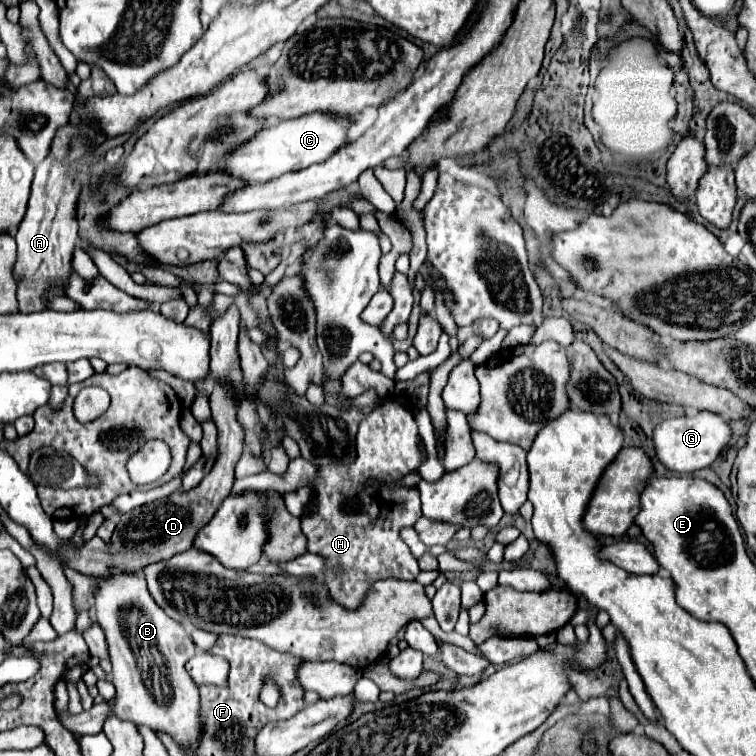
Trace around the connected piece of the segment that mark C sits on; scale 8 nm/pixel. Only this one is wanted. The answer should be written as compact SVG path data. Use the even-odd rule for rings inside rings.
M312 112L294 120L280 120L266 126L250 142L234 150L224 162L224 172L244 178L250 184L264 184L282 174L304 170L306 166L324 162L336 150L348 144L348 126L342 124L342 118L332 112Z

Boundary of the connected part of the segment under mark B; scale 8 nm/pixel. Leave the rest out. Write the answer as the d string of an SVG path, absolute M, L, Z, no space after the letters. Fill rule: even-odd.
M110 568L108 576L100 576L96 582L96 614L98 614L98 624L106 632L106 644L108 644L108 656L112 662L112 678L116 689L115 703L109 707L109 703L94 704L88 711L80 712L78 716L74 714L60 714L62 726L66 726L72 732L78 734L98 734L102 732L102 724L106 720L109 712L113 712L121 719L130 720L134 724L144 724L150 726L152 730L162 730L172 734L186 750L194 748L198 744L200 736L200 700L198 700L198 686L190 678L190 674L184 670L184 664L196 654L196 648L176 620L168 618L164 610L150 598L150 592L146 588L146 580L142 578L140 572L128 572L120 568ZM150 660L156 662L156 666L150 664ZM152 668L156 668L156 682L152 676Z

